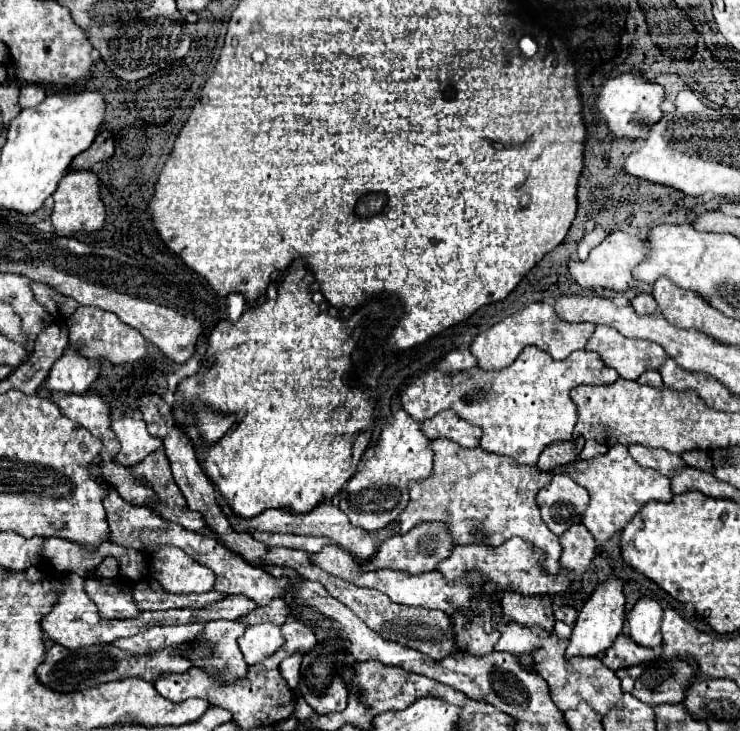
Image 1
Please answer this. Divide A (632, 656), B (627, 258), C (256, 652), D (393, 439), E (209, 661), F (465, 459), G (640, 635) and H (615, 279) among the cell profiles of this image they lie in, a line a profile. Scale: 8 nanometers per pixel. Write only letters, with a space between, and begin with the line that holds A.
A
B H
C
D
E
F
G

